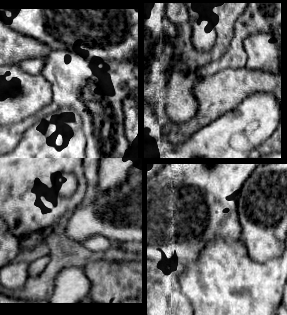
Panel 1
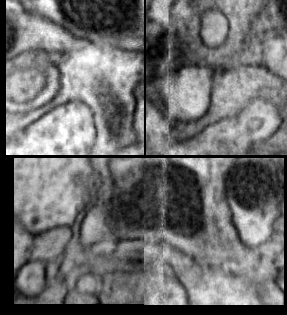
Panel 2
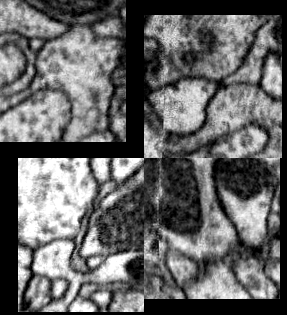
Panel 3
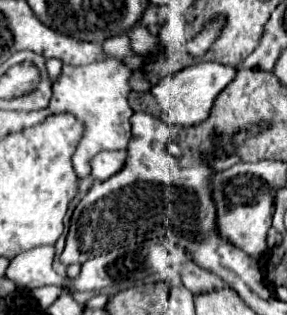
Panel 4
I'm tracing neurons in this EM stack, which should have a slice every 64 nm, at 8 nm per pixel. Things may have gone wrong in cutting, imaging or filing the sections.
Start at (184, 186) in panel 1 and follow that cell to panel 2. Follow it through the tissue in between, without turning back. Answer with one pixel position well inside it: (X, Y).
(176, 186)

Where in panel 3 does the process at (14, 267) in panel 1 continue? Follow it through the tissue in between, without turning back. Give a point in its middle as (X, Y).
(38, 295)

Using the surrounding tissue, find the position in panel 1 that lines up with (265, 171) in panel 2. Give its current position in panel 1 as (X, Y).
(276, 184)

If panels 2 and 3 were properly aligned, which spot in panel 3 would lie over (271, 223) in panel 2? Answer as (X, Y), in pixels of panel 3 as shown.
(268, 216)

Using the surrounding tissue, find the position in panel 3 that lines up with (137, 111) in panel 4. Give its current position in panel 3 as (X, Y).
(117, 90)

